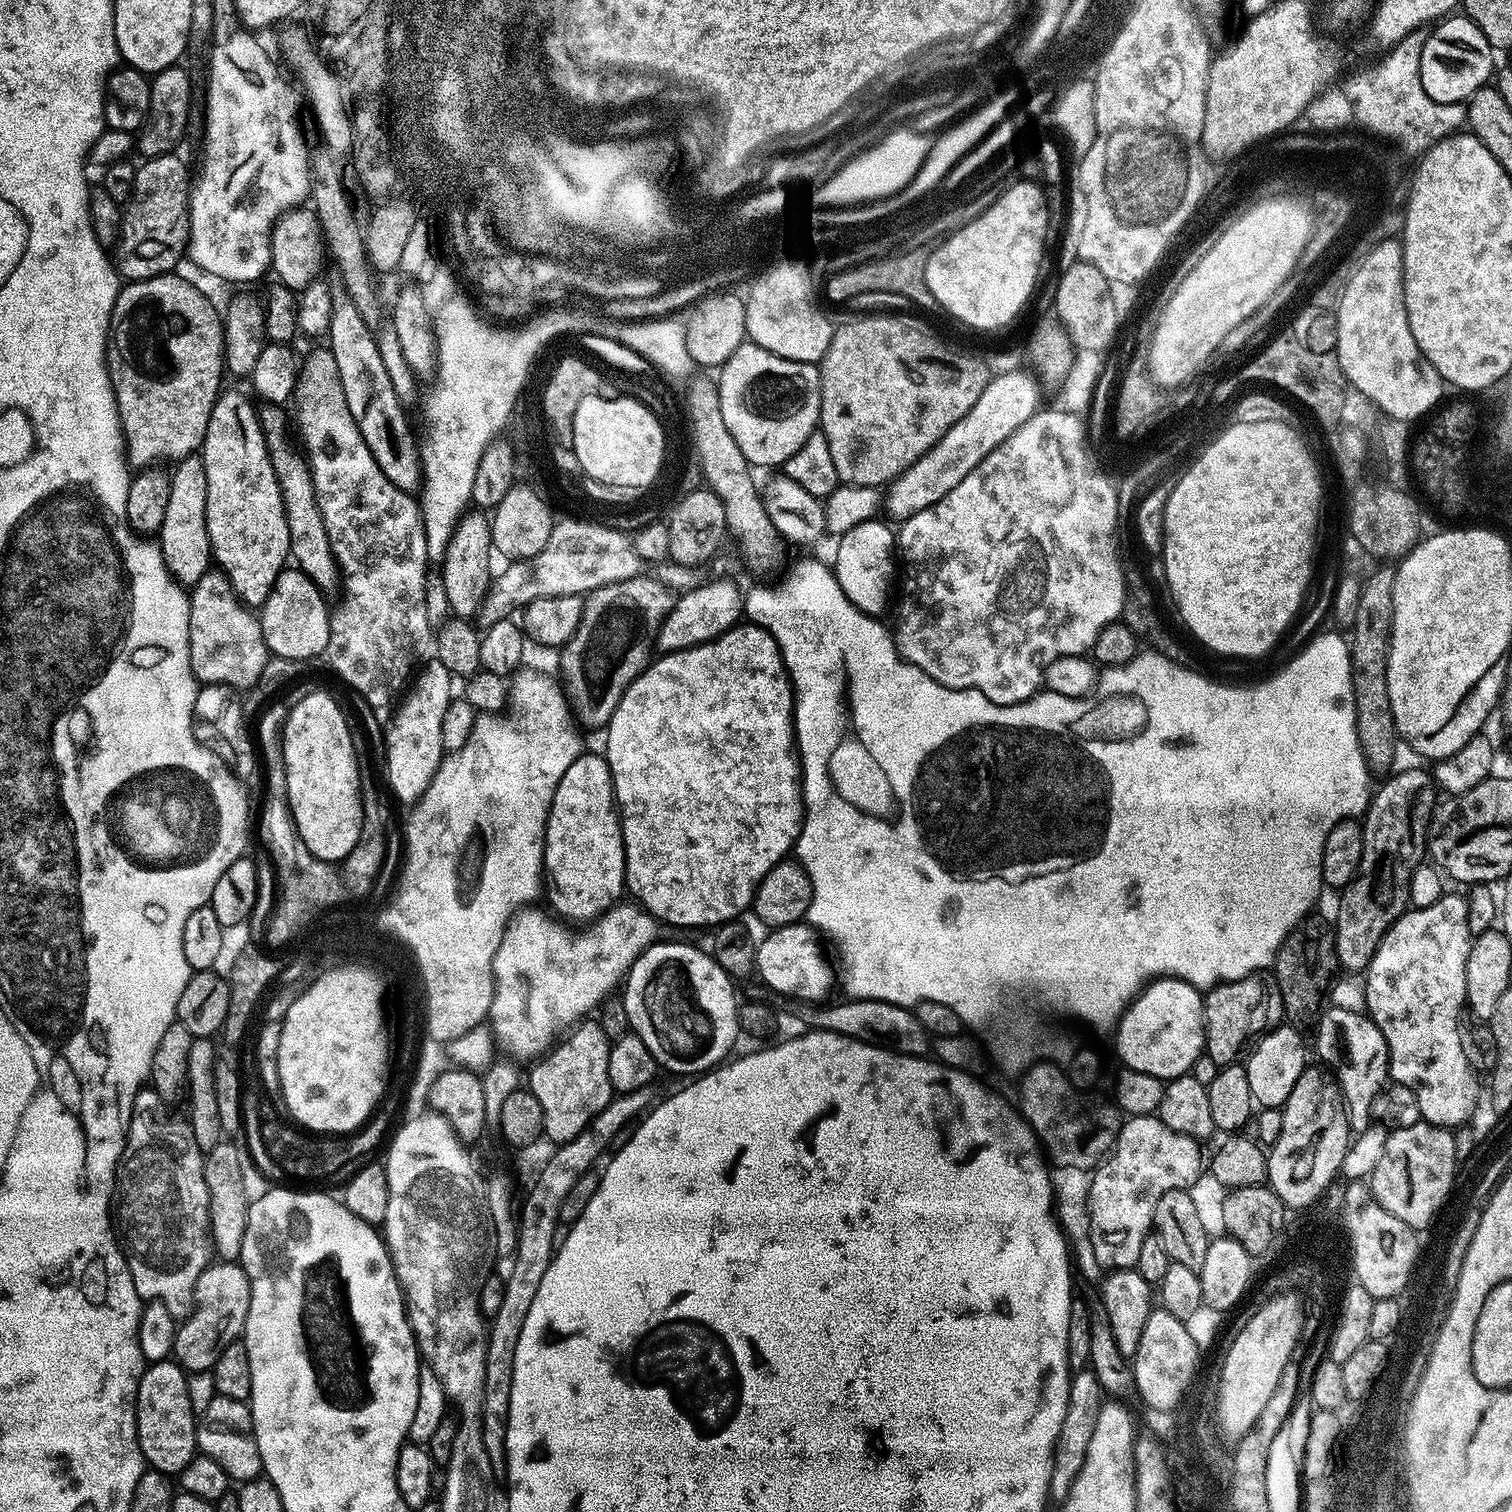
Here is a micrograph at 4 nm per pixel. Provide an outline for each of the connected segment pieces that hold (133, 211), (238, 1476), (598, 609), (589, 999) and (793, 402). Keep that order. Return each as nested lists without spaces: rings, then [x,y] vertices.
[[[153,156],[136,168],[132,196],[120,221],[120,243],[114,252],[114,263],[125,281],[169,275],[188,248],[190,178],[187,166],[178,157]]]
[[[213,1395],[212,1401],[199,1413],[196,1426],[196,1446],[203,1455],[214,1458],[222,1470],[226,1470],[229,1481],[254,1480],[261,1475],[258,1442],[252,1429],[252,1409],[243,1400]]]
[[[641,574],[634,578],[626,578],[622,582],[607,584],[601,588],[593,588],[584,600],[582,618],[574,630],[574,634],[559,649],[560,676],[559,683],[564,690],[564,697],[572,710],[577,725],[588,728],[603,729],[608,719],[614,714],[622,694],[644,672],[654,659],[656,639],[660,627],[670,610],[676,605],[677,593],[663,584],[655,575]]]
[[[635,902],[615,904],[580,933],[551,911],[532,907],[518,909],[504,928],[490,1013],[492,1032],[504,1032],[499,1043],[516,1044],[517,1058],[528,1061],[543,1057],[557,1043],[559,1032],[567,1033],[587,1012],[595,1013],[617,991],[636,959],[661,939],[662,929],[661,921]]]
[[[745,342],[738,346],[738,350],[734,350],[734,354],[730,354],[728,361],[719,369],[718,387],[720,390],[722,422],[726,422],[726,430],[730,430],[734,442],[738,442],[738,450],[742,450],[742,454],[748,459],[749,465],[756,466],[756,464],[761,464],[764,468],[772,468],[775,464],[776,467],[782,466],[796,453],[798,446],[802,446],[802,442],[806,442],[806,438],[808,438],[812,432],[817,431],[820,422],[820,370],[817,365],[787,360],[778,354],[774,354],[770,350],[766,350],[762,346]]]

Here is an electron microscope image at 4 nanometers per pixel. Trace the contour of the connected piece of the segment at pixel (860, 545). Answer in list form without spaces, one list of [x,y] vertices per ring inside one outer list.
[[[873,518],[846,530],[839,537],[836,548],[836,564],[834,571],[838,586],[842,586],[842,594],[854,602],[858,610],[867,616],[883,617],[883,612],[888,608],[888,595],[892,592],[892,575],[898,572],[898,564],[892,561],[898,552],[898,536],[880,521]]]

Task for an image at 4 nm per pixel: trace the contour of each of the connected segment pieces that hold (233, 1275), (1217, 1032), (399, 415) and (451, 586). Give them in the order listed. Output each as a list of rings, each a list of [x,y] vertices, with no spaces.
[[[213,1262],[208,1269],[200,1275],[196,1283],[196,1294],[192,1312],[188,1319],[177,1327],[172,1356],[177,1364],[189,1374],[195,1372],[207,1373],[218,1362],[218,1354],[226,1350],[226,1346],[237,1343],[241,1339],[246,1322],[246,1314],[250,1310],[250,1282],[244,1269],[236,1262]]]
[[[1253,974],[1241,980],[1231,980],[1229,984],[1217,984],[1207,989],[1204,996],[1206,1054],[1221,1066],[1237,1063],[1249,1045],[1259,1040],[1265,1032],[1281,1027],[1284,1019],[1282,994],[1271,975]]]
[[[334,282],[329,288],[331,326],[328,331],[328,347],[337,363],[346,406],[349,407],[351,417],[354,418],[355,425],[358,426],[359,433],[382,474],[403,492],[415,493],[422,480],[418,444],[408,428],[405,407],[394,392],[392,381],[382,363],[375,335],[364,326],[364,321],[360,319],[345,286]]]
[[[468,510],[456,523],[452,531],[446,554],[442,561],[442,575],[446,586],[446,598],[451,615],[456,618],[475,617],[488,590],[492,568],[492,525],[489,517],[480,510]]]

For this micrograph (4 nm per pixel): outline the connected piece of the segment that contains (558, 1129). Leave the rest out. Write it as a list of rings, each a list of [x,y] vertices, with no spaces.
[[[599,1022],[581,1023],[573,1027],[567,1033],[568,1041],[557,1043],[542,1059],[531,1065],[532,1073],[528,1076],[527,1091],[538,1098],[538,1106],[542,1106],[542,1118],[544,1119],[544,1136],[553,1140],[553,1145],[559,1146],[578,1138],[582,1130],[597,1114],[606,1107],[614,1098],[612,1087],[610,1086],[610,1050],[612,1045],[607,1034],[602,1030]]]

